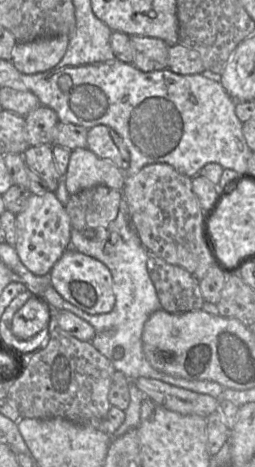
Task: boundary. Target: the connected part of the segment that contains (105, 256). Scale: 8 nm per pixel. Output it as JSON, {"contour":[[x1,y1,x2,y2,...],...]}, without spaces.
{"contour":[[124,196,116,219,107,227,99,228,94,233,83,233,73,229,71,248,93,257,109,268,116,296,115,307,109,313,88,314,61,297,53,286,49,286,46,291,43,291,43,300,51,309,67,310,91,324,96,330,91,344,111,361,116,371,122,372,130,380,140,377,156,379,218,399,224,390,220,384,208,380,188,380,169,375,153,367,145,356,142,342,144,324,154,312,162,308,147,269,148,250,143,246,130,222]]}

